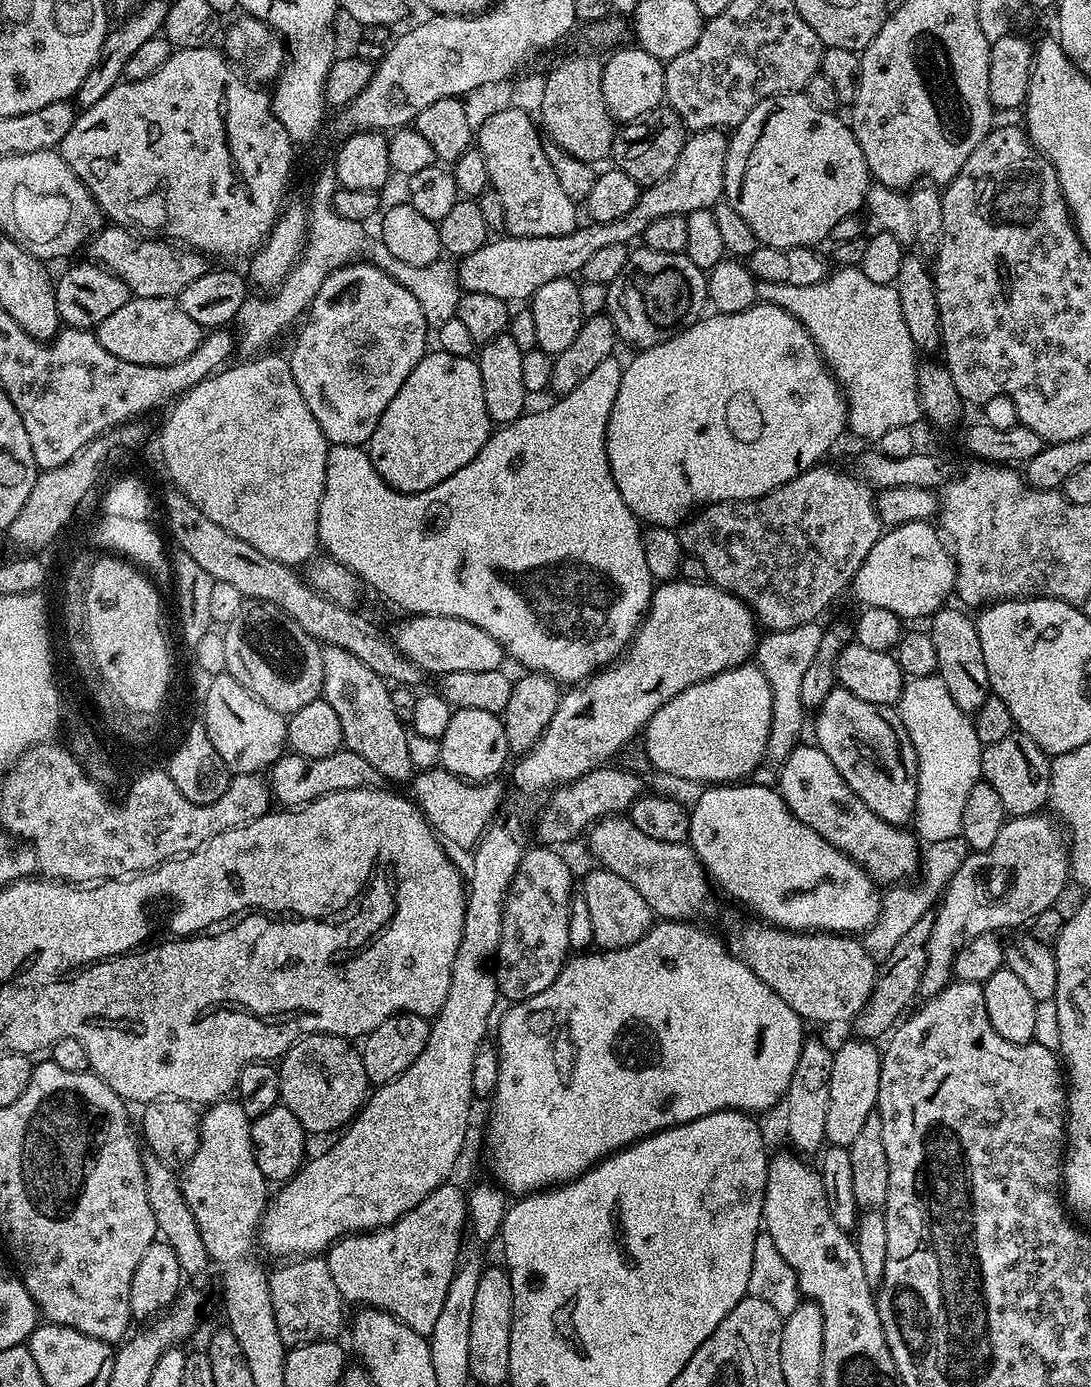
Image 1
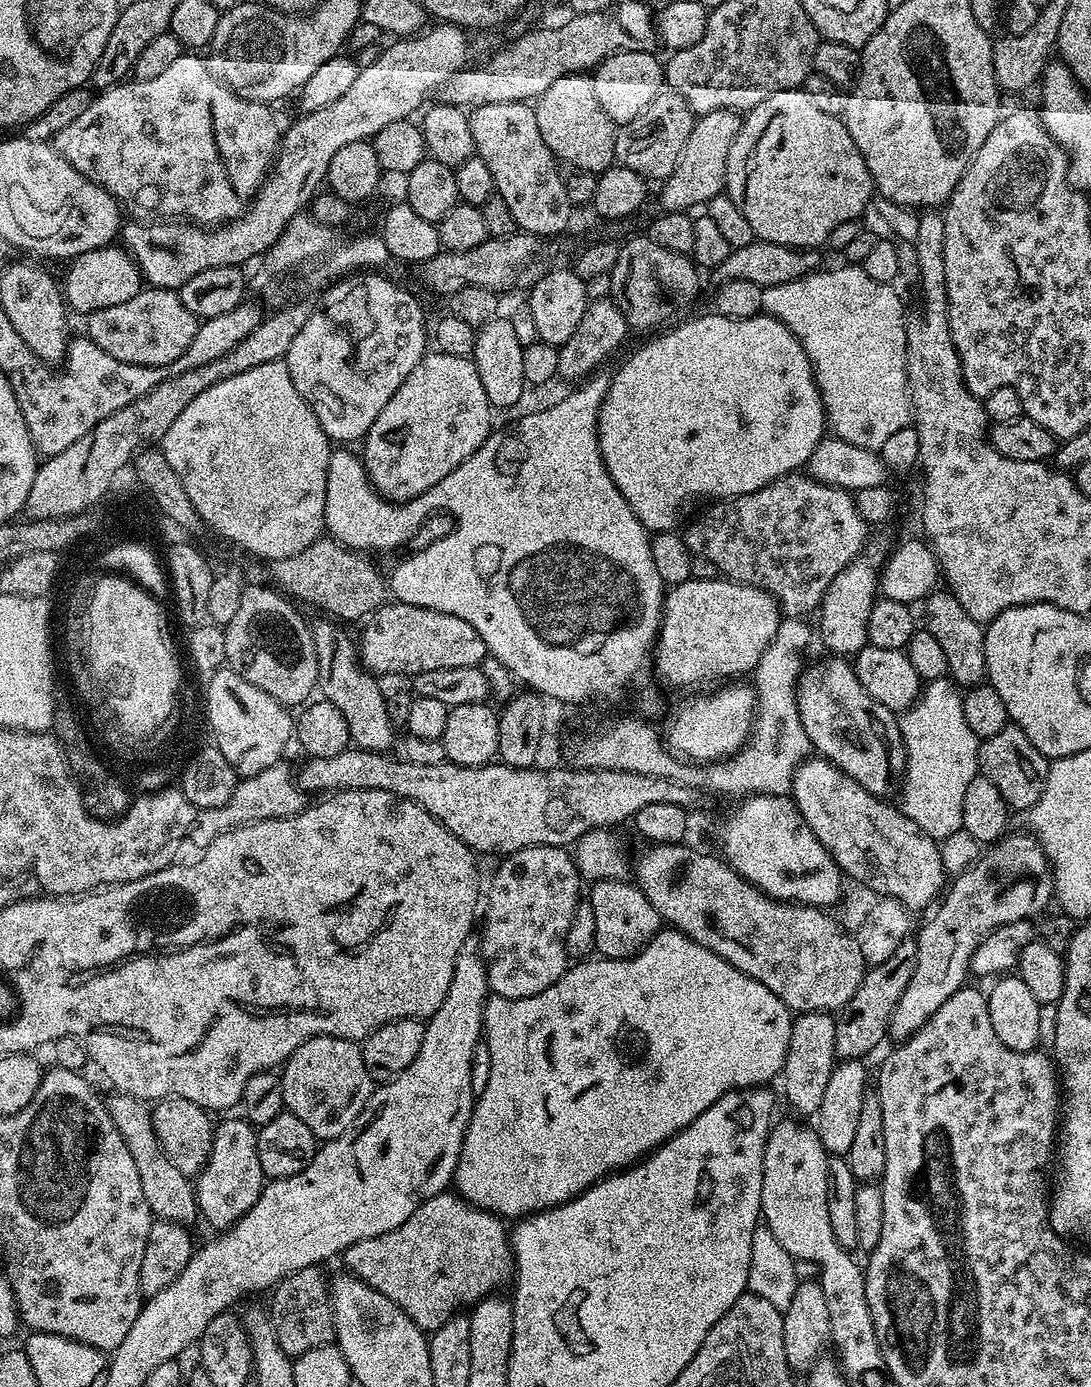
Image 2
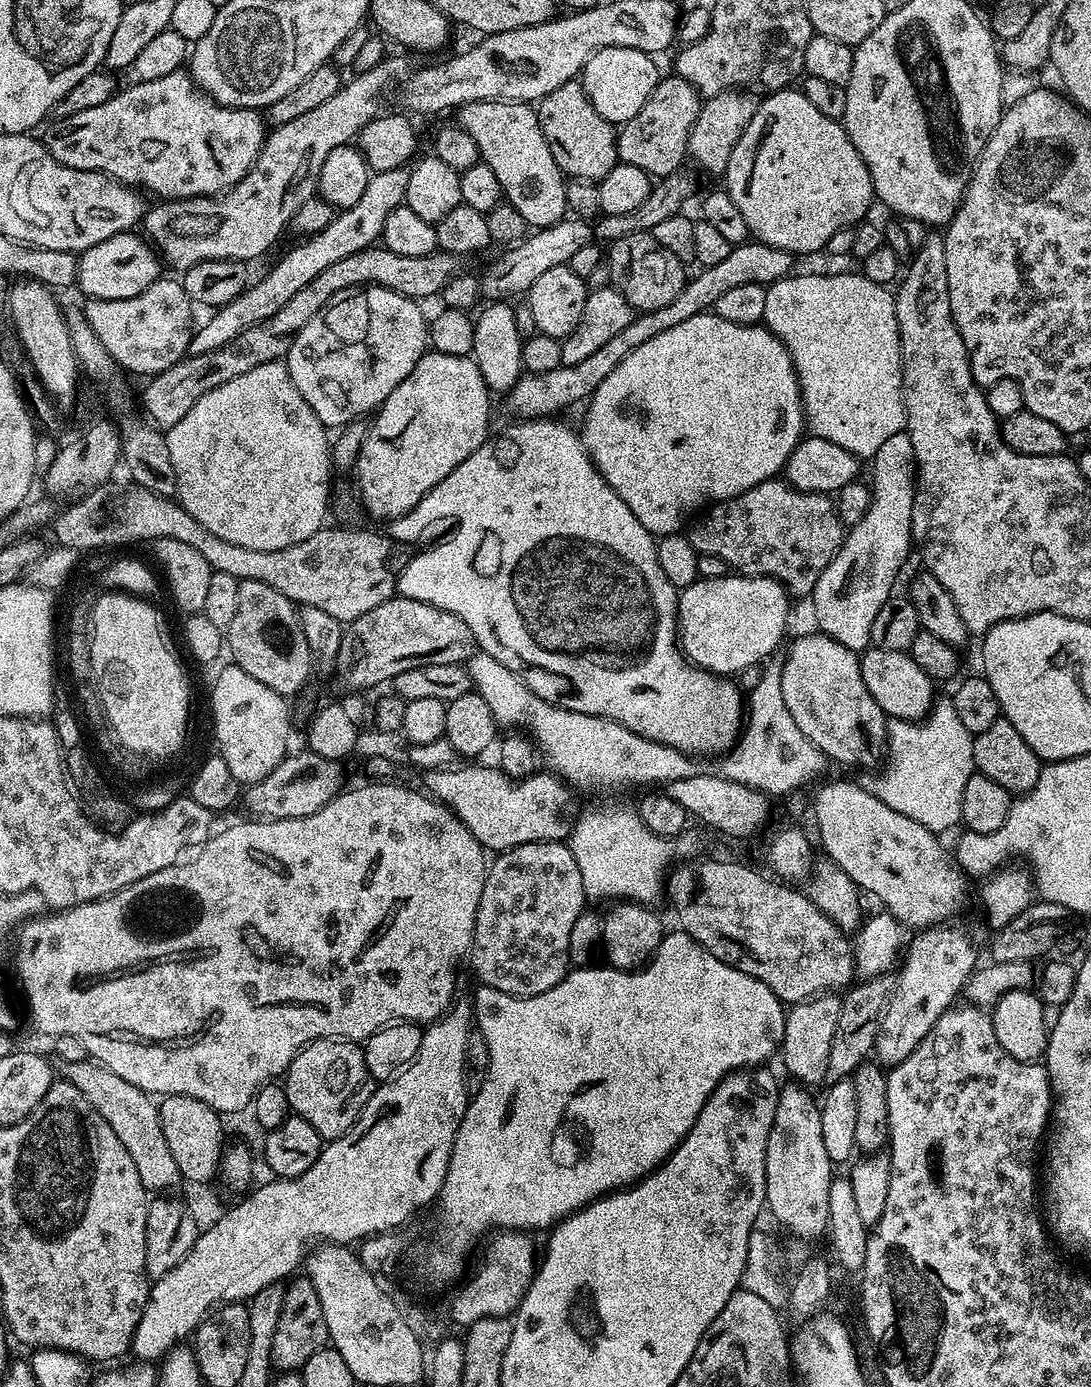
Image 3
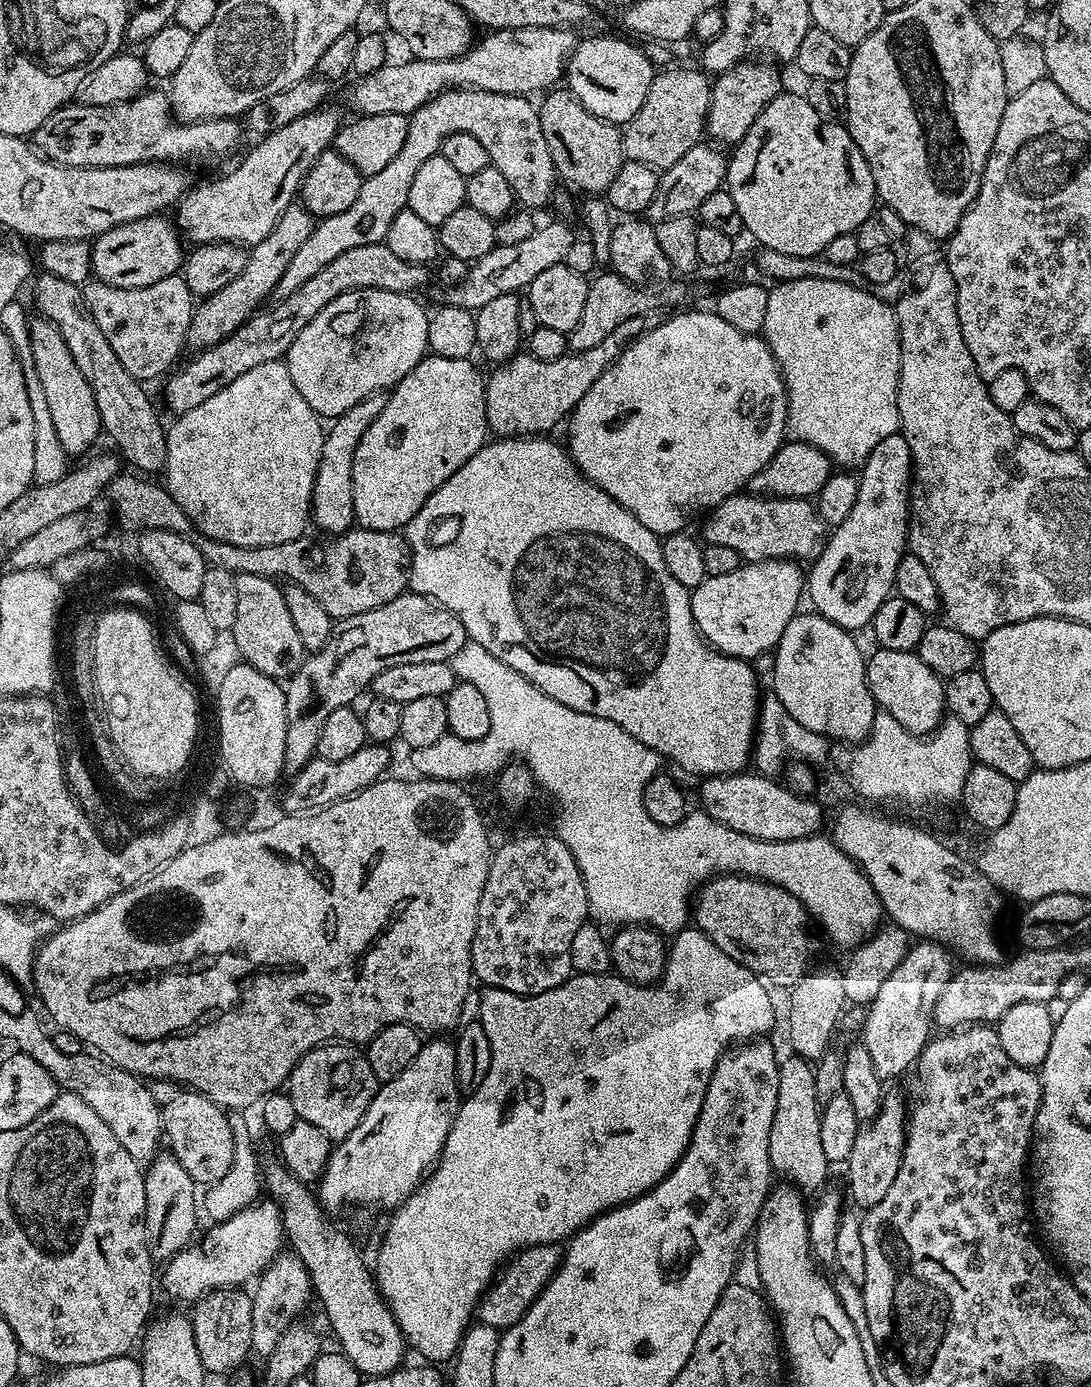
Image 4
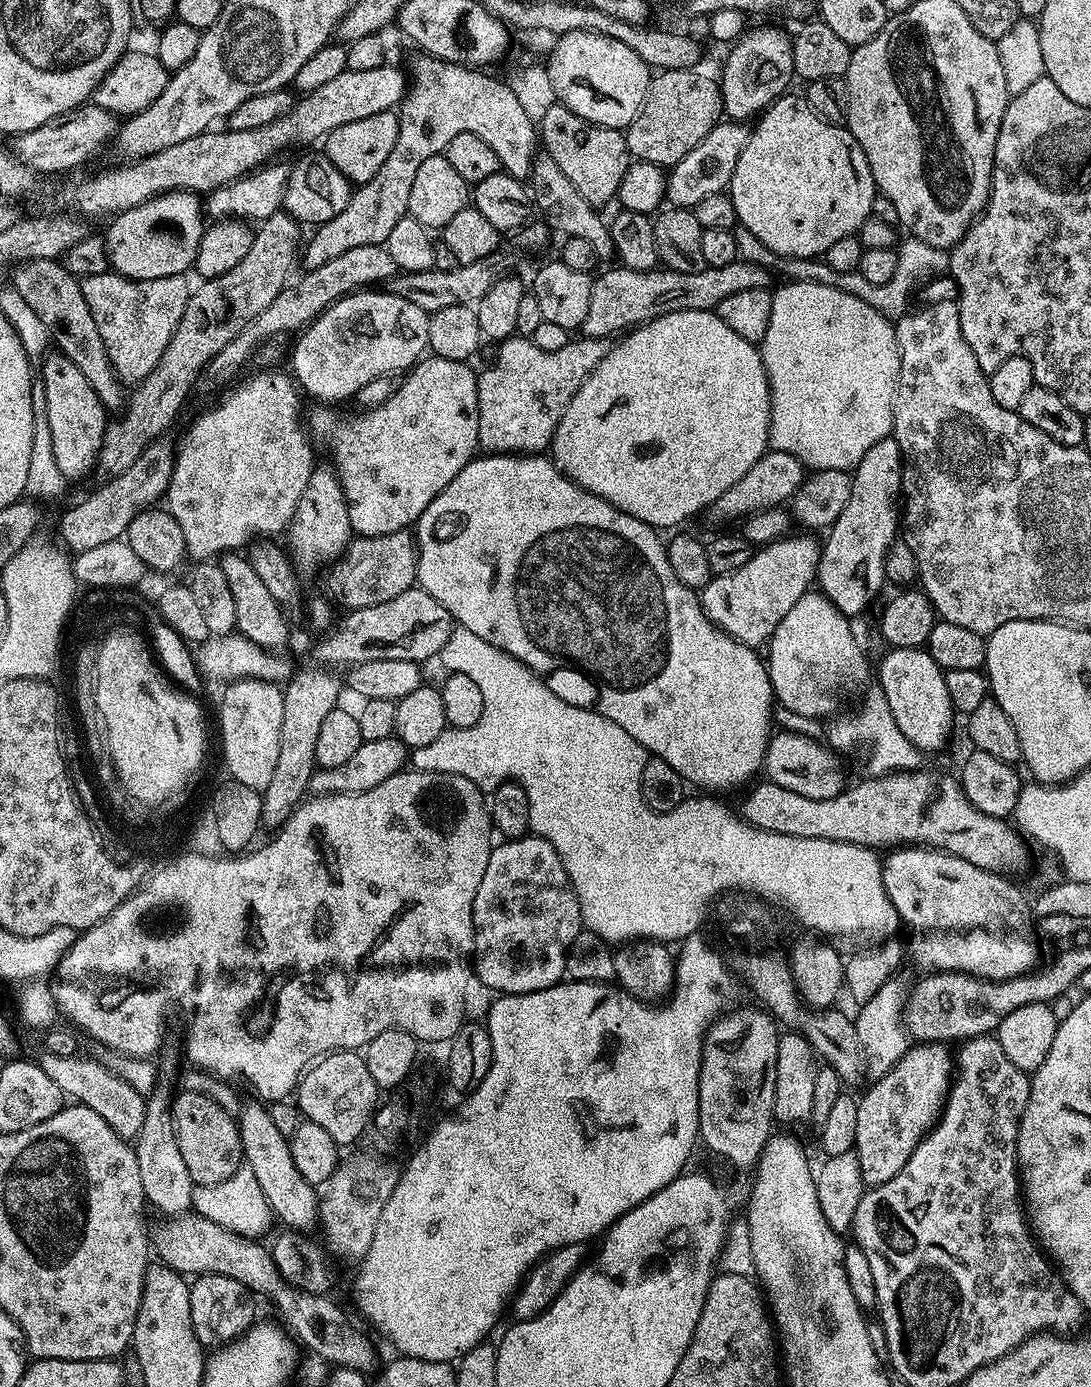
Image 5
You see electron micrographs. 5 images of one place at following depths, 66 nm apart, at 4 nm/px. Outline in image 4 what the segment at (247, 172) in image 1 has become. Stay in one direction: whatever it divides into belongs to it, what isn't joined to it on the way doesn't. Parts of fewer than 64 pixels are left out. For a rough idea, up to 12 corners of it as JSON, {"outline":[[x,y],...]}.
{"outline":[[145,90],[58,109],[30,140],[67,168],[216,160],[235,119],[185,124]]}

